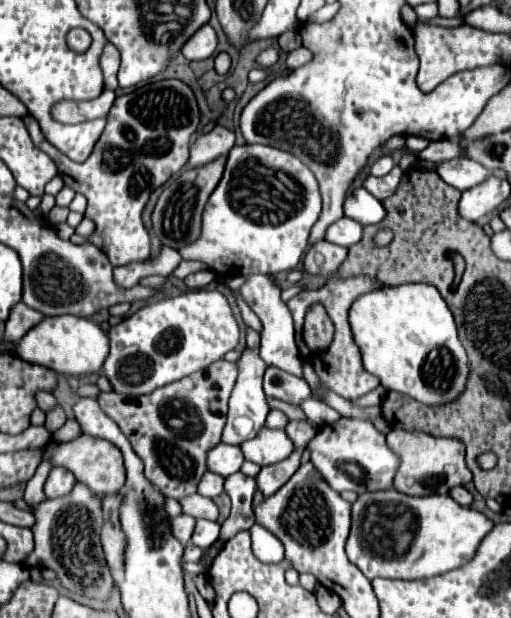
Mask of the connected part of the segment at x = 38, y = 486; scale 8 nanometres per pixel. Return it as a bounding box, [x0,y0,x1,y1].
[23,459,51,505]

